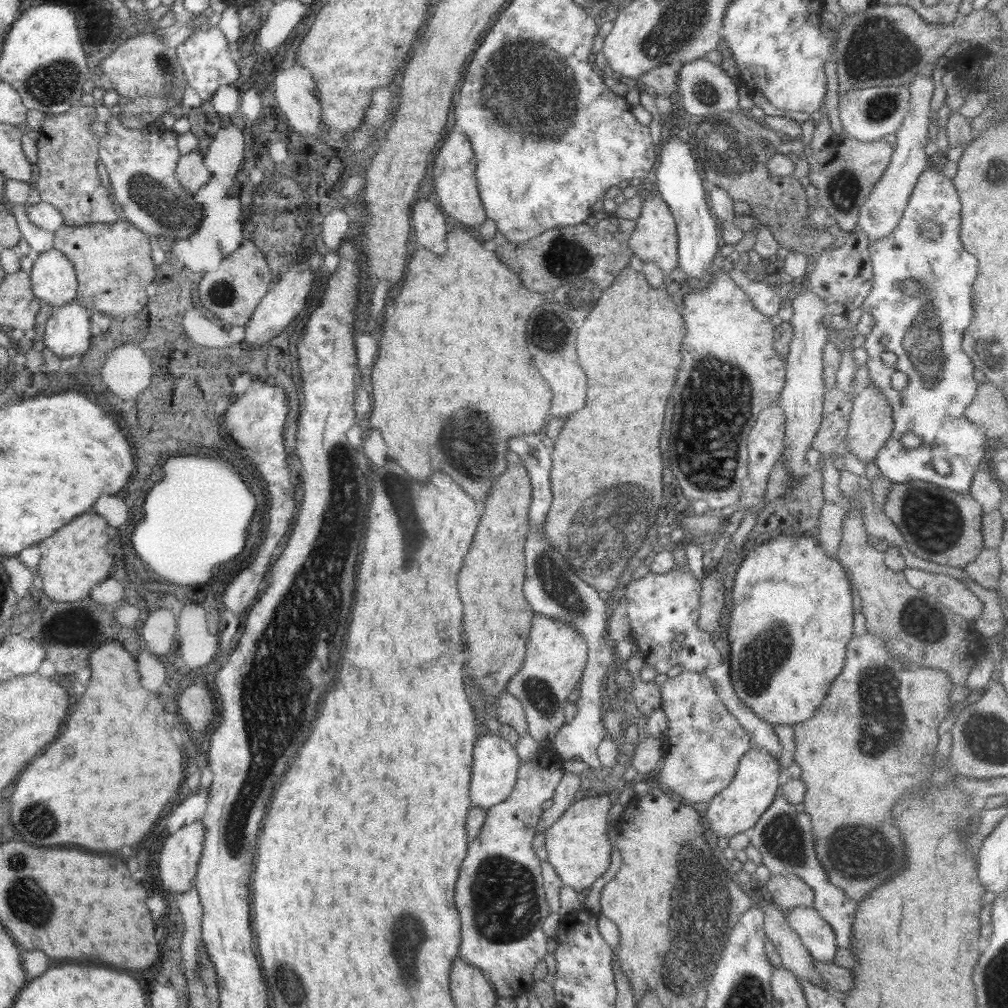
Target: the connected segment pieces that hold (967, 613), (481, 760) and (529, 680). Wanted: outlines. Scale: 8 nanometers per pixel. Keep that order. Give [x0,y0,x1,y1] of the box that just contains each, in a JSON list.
[[902,567,984,624],[470,734,521,810],[505,613,589,744]]

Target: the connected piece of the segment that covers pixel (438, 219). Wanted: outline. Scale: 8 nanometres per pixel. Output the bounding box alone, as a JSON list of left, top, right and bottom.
[411,199,448,256]

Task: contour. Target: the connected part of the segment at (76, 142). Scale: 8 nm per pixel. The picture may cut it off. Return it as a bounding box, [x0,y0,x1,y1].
[34,104,120,226]

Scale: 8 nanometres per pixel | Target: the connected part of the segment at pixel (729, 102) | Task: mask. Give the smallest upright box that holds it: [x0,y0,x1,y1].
[676,58,749,118]

